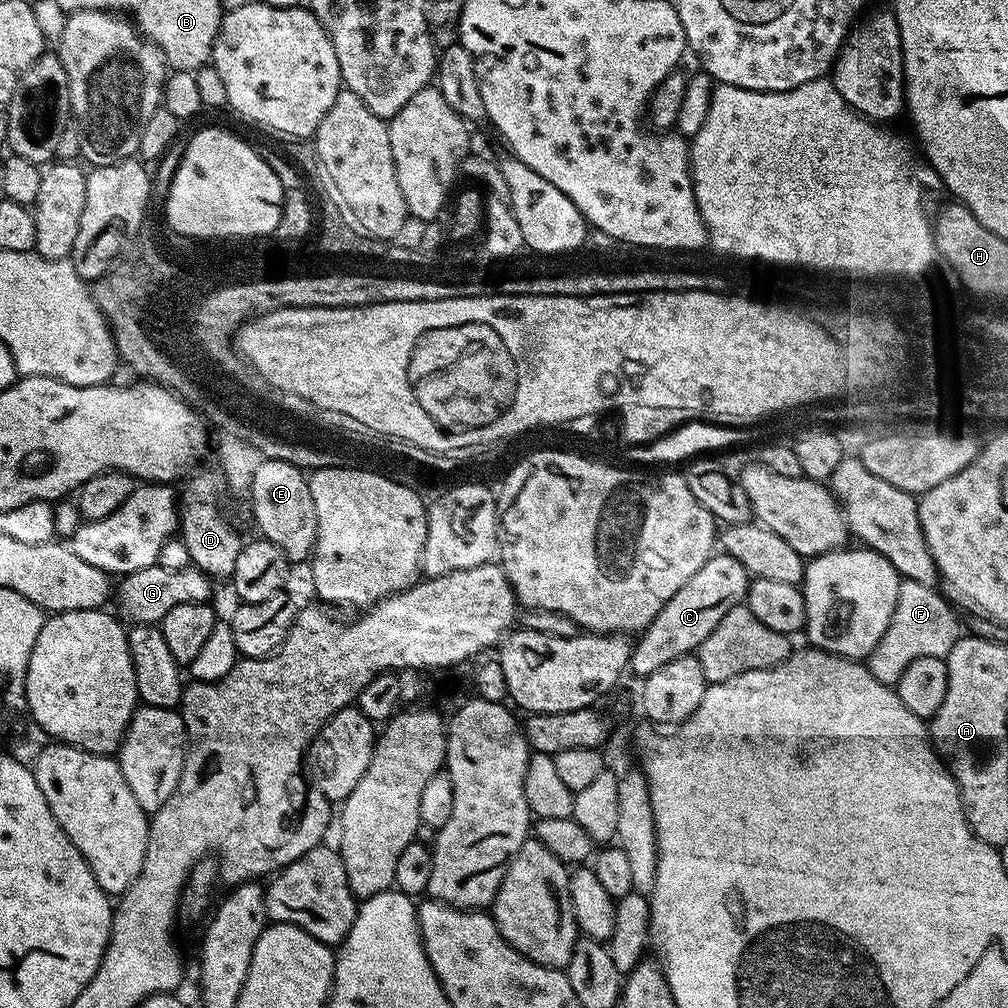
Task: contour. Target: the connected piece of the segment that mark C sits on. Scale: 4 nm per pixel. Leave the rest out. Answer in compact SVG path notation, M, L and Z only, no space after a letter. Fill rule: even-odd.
M713 554L704 563L702 570L658 610L654 622L639 633L632 649L631 675L643 678L654 674L654 670L666 666L666 662L674 662L674 658L695 653L710 638L710 633L718 622L722 622L722 614L734 606L745 603L748 595L750 577L748 571L738 562L738 558L727 554Z

